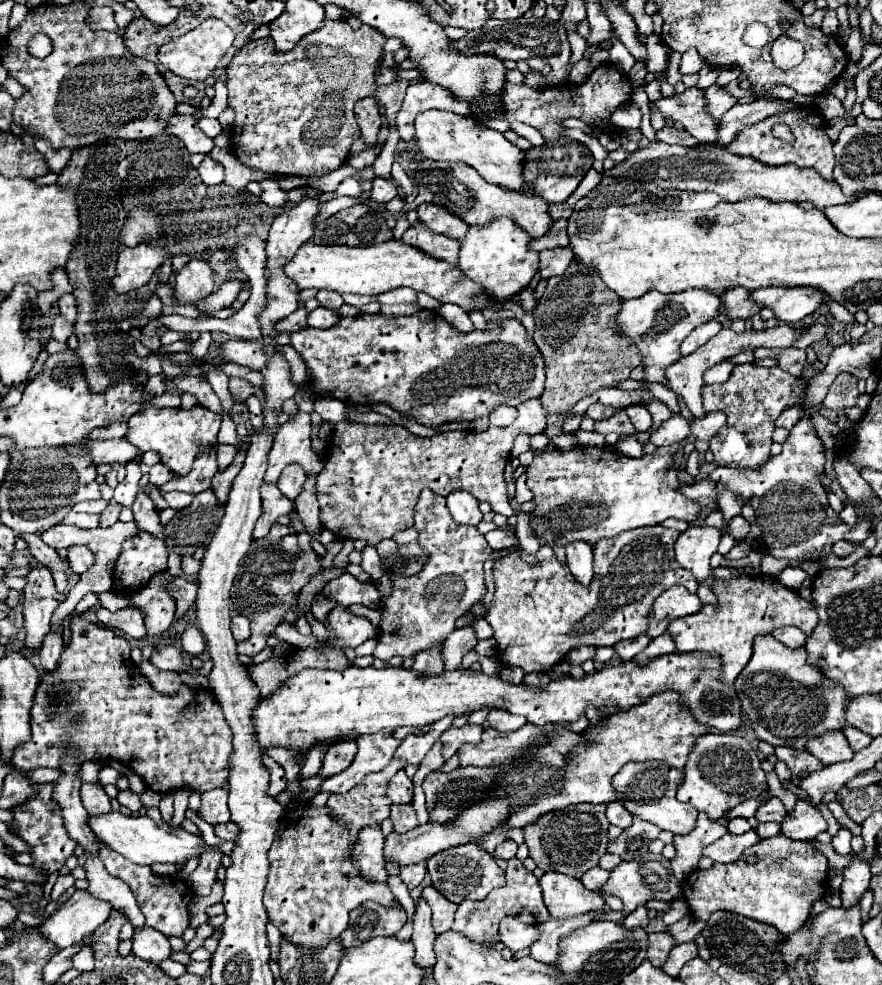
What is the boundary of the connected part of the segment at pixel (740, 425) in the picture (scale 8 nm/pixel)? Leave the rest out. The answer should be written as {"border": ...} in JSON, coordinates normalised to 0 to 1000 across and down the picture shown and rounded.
{"border":[[[834,371],[823,389],[798,391],[796,393],[796,409],[800,417],[821,417],[825,427],[816,436],[816,440],[805,448],[805,458],[810,460],[810,468],[821,474],[844,474],[859,476],[873,466],[875,438],[884,419],[898,411],[905,411],[909,405],[909,395],[914,391],[914,383],[900,383],[887,377],[882,371],[878,373],[857,373],[857,371]]]}

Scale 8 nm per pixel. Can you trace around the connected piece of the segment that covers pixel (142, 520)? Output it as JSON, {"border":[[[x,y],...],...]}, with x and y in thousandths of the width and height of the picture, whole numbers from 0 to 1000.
{"border":[[[163,481],[159,486],[159,503],[154,511],[150,513],[152,519],[152,531],[159,535],[159,539],[168,539],[179,547],[186,547],[186,533],[181,531],[179,519],[175,511],[166,511],[168,505],[163,503],[163,495],[169,491],[168,481]]]}

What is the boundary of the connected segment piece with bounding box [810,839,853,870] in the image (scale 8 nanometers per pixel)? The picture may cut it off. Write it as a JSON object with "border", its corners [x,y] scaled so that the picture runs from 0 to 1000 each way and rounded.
{"border":[[[925,852],[920,853],[918,856],[921,856],[925,860],[925,862],[927,862],[927,864],[933,866],[938,870],[938,872],[940,873],[940,880],[944,883],[957,883],[960,880],[964,872],[967,870],[966,868],[960,868],[958,870],[952,869],[946,864],[942,857],[929,856]]]}

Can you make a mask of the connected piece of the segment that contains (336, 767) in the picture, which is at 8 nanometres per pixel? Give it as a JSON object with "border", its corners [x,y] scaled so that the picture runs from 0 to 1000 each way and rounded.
{"border":[[[390,752],[390,754],[385,754],[385,756],[374,758],[374,760],[370,762],[370,766],[367,766],[367,777],[365,777],[365,781],[363,781],[363,787],[374,789],[374,787],[381,787],[381,785],[395,781],[397,775],[399,775],[401,769],[404,769],[404,762],[406,762],[404,752]]]}

